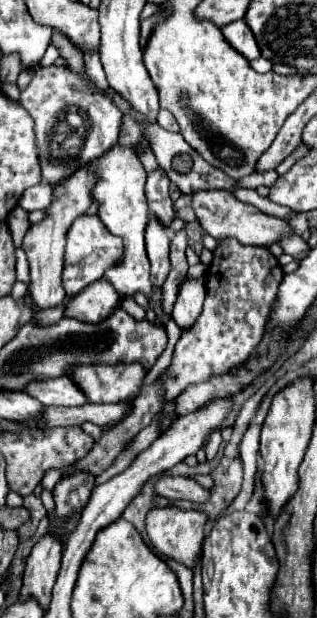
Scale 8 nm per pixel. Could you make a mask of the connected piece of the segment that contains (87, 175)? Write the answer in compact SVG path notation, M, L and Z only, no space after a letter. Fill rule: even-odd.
M91 162L85 164L85 168L77 168L77 172L73 172L73 176L69 176L69 178L71 180L53 184L53 202L49 208L45 208L47 216L39 224L29 226L29 230L23 238L23 250L27 254L29 268L31 268L29 292L33 296L33 302L41 310L61 306L65 300L65 290L61 286L65 234L69 230L69 224L91 206L91 190L97 184L97 176L91 172Z

